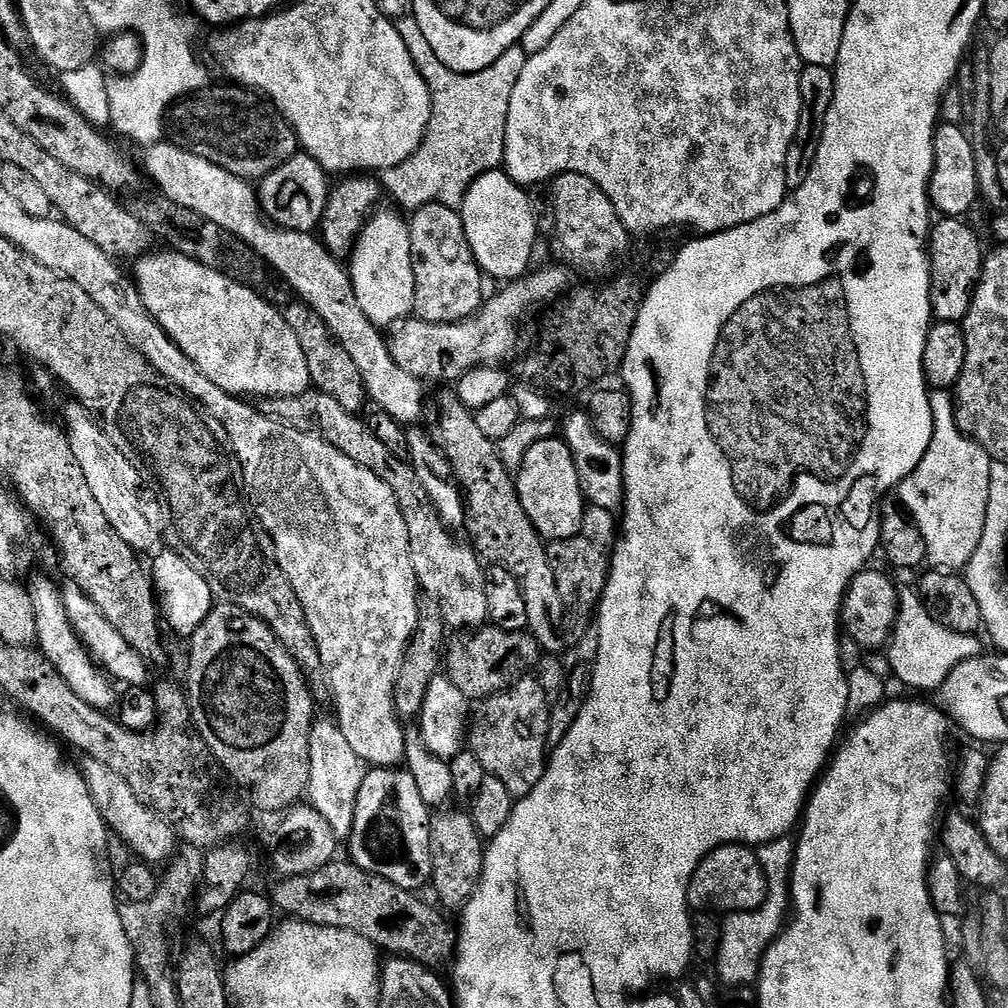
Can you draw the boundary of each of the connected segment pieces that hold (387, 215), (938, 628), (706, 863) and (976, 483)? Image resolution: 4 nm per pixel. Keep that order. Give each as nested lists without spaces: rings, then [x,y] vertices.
[[[373,211],[354,241],[350,275],[354,296],[362,313],[372,325],[384,330],[413,315],[415,278],[408,234],[409,221],[404,216],[400,217],[399,211],[380,211]]]
[[[901,587],[897,593],[896,620],[886,646],[888,662],[895,676],[906,686],[916,690],[939,691],[956,665],[970,657],[983,655],[977,635],[964,635],[935,622],[926,610],[922,596],[914,589]]]
[[[723,844],[700,860],[689,881],[688,902],[691,909],[718,910],[720,912],[753,912],[767,896],[767,880],[763,876],[759,855],[749,846]]]
[[[938,398],[932,400],[932,438],[923,458],[914,471],[909,473],[899,485],[896,493],[905,511],[919,528],[920,537],[926,542],[927,559],[937,560],[944,570],[963,569],[978,550],[978,542],[982,542],[982,530],[986,526],[986,506],[990,494],[990,470],[994,461],[980,444],[965,436],[956,424],[955,413],[944,410]]]

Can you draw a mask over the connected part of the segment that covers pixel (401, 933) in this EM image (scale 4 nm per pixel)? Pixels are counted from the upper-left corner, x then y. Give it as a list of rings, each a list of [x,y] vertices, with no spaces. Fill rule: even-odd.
[[[327,862],[308,875],[290,876],[279,882],[270,892],[270,899],[279,911],[281,908],[289,912],[289,917],[352,932],[366,938],[377,949],[396,952],[392,954],[423,964],[429,970],[439,969],[443,960],[453,959],[457,941],[453,925],[451,928],[430,905],[423,904],[415,891],[394,886],[394,882],[364,872],[351,862]]]

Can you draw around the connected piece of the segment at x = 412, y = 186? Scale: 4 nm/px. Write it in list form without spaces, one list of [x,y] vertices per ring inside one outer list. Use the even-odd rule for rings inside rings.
[[[412,28],[403,33],[406,46],[412,55],[416,68],[424,75],[424,81],[432,95],[432,113],[428,128],[424,131],[424,140],[410,158],[406,158],[396,168],[385,168],[382,172],[382,188],[401,204],[399,207],[420,210],[427,204],[441,204],[444,208],[459,209],[464,202],[464,195],[469,186],[484,172],[499,169],[504,162],[504,135],[506,134],[506,118],[510,106],[510,94],[514,90],[514,82],[518,82],[518,74],[526,59],[523,47],[517,46],[506,50],[500,58],[481,72],[470,72],[472,80],[460,80],[460,88],[444,88],[448,84],[448,73],[451,71],[441,61],[433,48],[428,45],[429,37],[420,28]]]

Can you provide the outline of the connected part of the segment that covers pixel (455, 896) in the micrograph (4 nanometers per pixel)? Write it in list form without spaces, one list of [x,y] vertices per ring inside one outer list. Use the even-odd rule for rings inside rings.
[[[440,810],[436,813],[437,816],[433,818],[432,824],[430,823],[430,855],[432,858],[432,874],[430,877],[431,887],[436,887],[436,896],[445,904],[448,908],[456,908],[456,910],[463,909],[464,905],[467,904],[469,896],[472,894],[472,889],[475,887],[476,881],[480,874],[480,866],[484,861],[484,849],[485,845],[482,843],[482,837],[477,832],[475,826],[472,824],[472,817],[467,811],[464,812],[442,812],[446,810]]]

